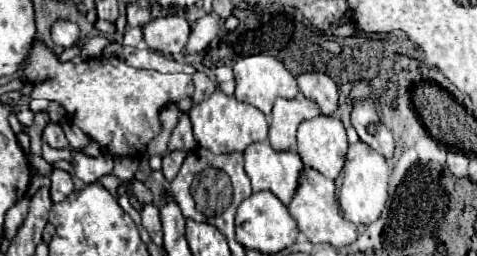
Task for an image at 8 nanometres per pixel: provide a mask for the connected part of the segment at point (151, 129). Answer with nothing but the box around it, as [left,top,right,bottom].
[23,40,193,156]

